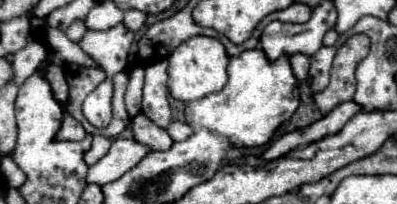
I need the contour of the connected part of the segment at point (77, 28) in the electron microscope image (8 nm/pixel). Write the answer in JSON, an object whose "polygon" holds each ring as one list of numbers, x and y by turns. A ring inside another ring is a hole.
{"polygon":[[74,21,74,23,68,27,66,35,68,35,74,43,78,43,78,41,84,37,86,31,88,31,88,29,86,29,86,23,84,23,84,21]]}

